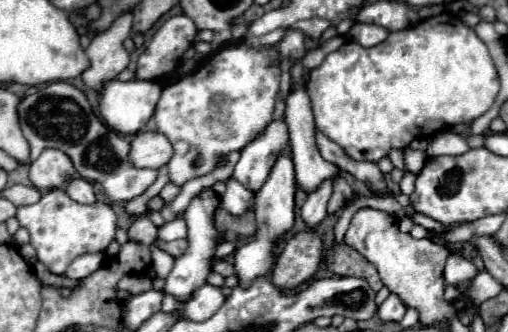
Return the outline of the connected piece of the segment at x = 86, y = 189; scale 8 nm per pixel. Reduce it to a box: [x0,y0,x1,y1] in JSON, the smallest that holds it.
[65,178,97,204]

